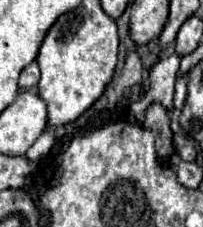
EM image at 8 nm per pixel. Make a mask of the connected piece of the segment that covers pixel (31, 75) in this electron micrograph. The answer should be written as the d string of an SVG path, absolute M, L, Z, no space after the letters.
M32 61L30 65L26 65L22 69L20 79L18 79L18 85L20 85L20 89L32 89L32 87L36 87L38 79L40 79L40 71L38 71L36 61Z

